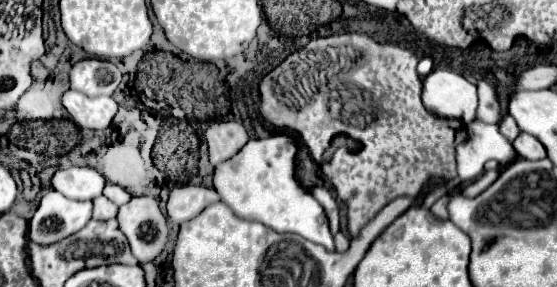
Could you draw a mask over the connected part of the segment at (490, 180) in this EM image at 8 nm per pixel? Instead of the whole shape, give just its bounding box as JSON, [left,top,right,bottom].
[462,166,506,198]

